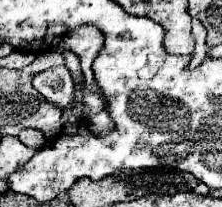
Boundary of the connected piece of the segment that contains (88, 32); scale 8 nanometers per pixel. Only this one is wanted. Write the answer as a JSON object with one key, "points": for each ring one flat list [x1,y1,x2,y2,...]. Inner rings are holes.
{"points":[[84,25,82,29,74,29,74,33,68,33,64,37,64,49,80,59,86,85,92,93,98,95,98,87,94,85,94,77,92,77,92,61,102,49,102,35,98,33,98,29,90,29,90,25]]}

